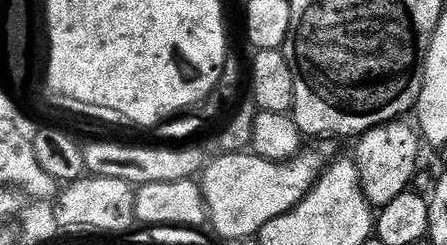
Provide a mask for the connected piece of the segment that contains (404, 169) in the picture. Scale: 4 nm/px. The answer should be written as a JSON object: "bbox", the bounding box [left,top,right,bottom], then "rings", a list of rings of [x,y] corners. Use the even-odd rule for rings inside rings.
{"bbox":[353,119,421,209],"rings":[[[402,119],[391,120],[371,128],[358,137],[353,159],[359,171],[359,181],[363,187],[365,198],[372,209],[384,208],[393,198],[412,187],[411,179],[415,176],[415,167],[419,164],[419,148],[421,137],[414,127],[411,128]]]}

